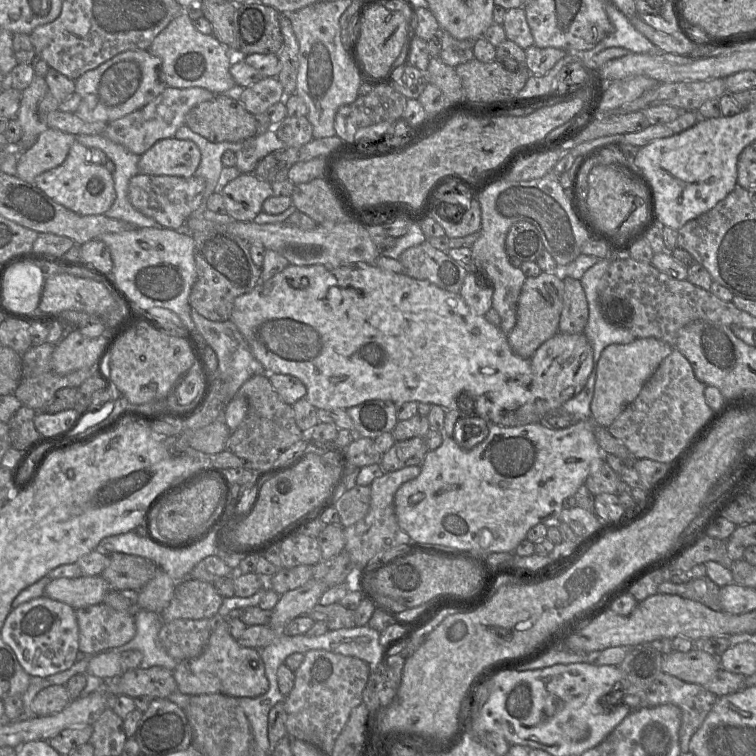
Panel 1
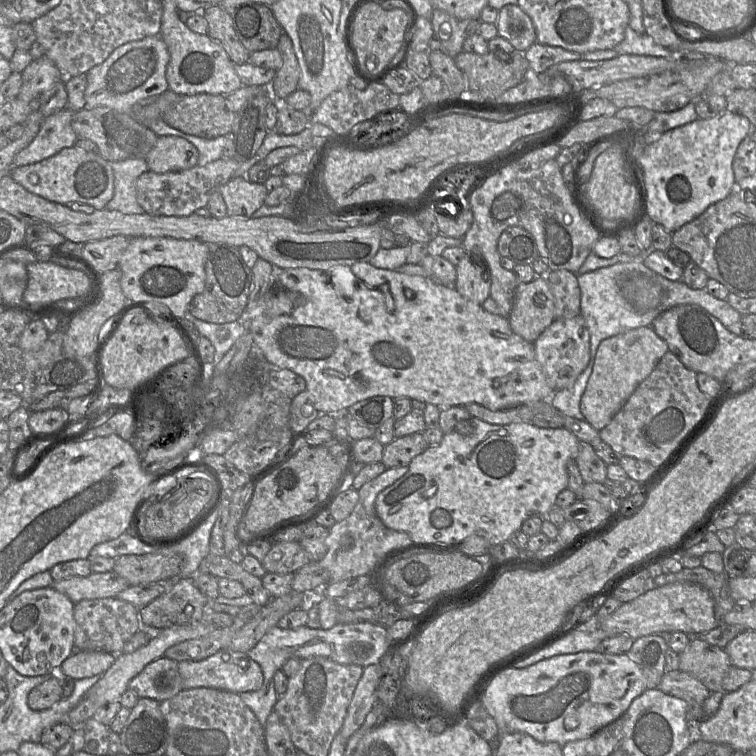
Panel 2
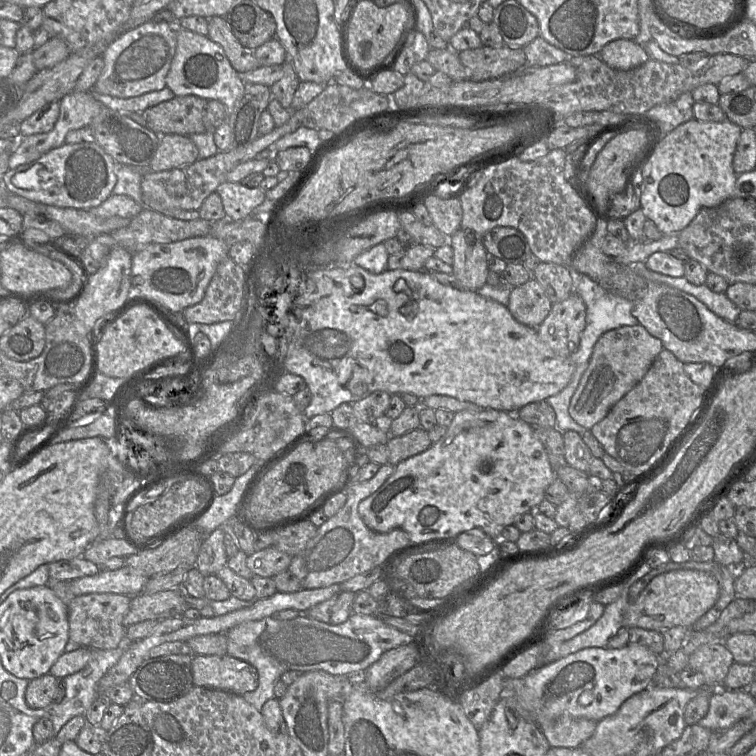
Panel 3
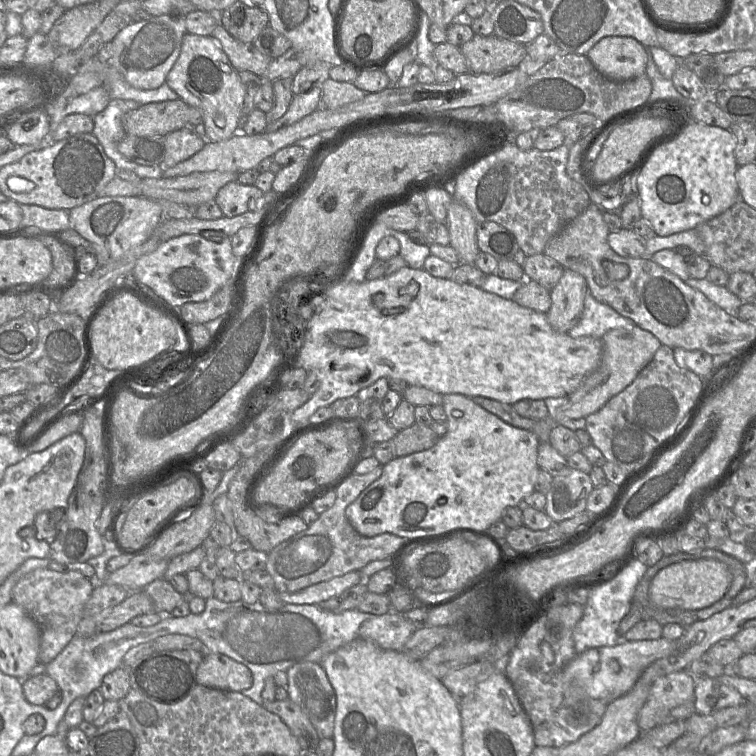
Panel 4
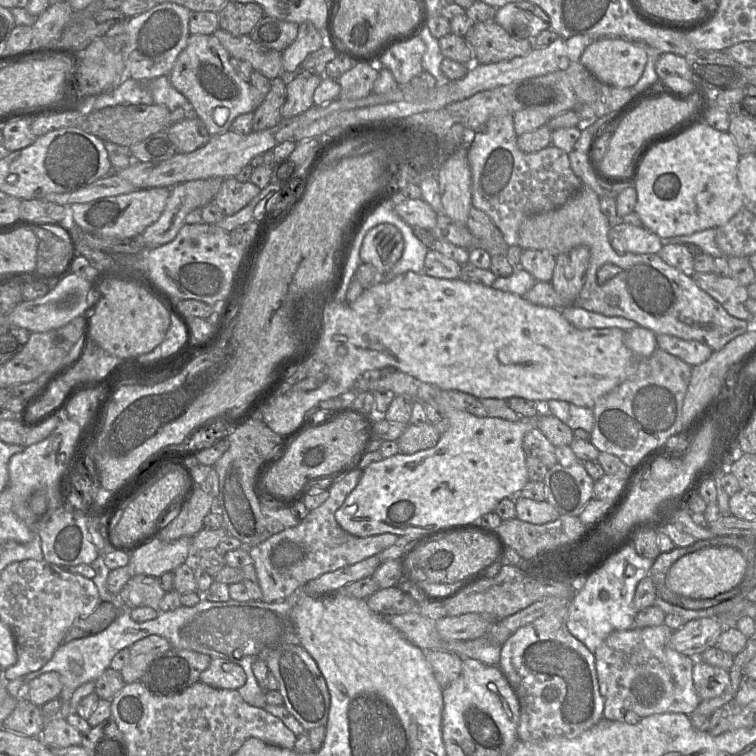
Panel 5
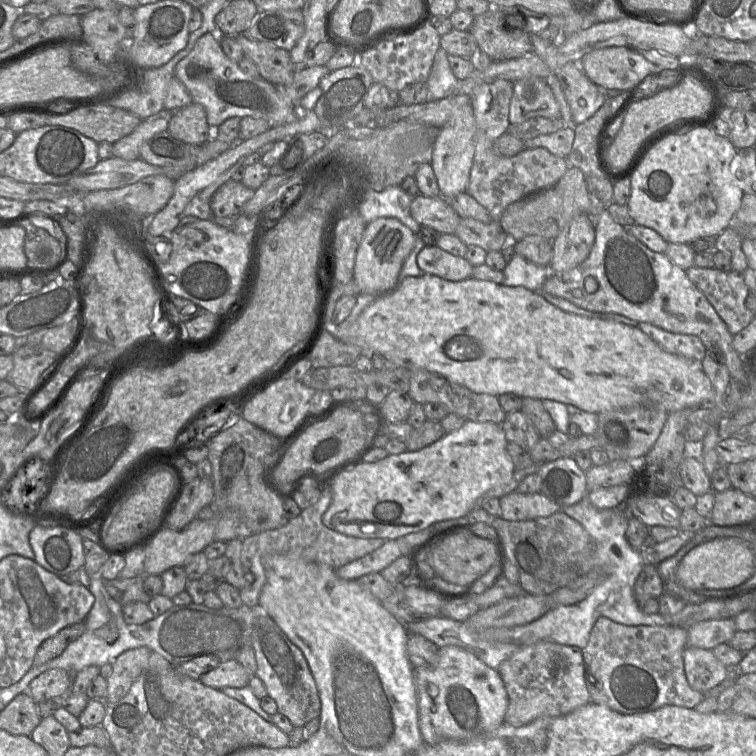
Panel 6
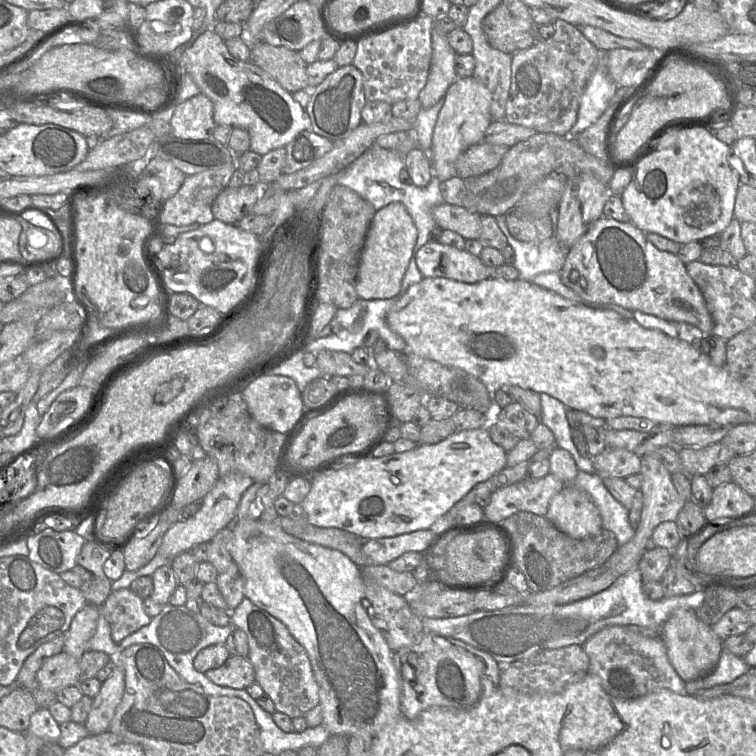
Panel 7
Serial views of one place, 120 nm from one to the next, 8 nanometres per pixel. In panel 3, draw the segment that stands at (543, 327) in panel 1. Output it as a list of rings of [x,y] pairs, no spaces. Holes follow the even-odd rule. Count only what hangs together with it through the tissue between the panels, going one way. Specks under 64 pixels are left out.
[[[531,278],[512,288],[507,308],[519,323],[538,328],[550,313],[552,305],[541,285]]]

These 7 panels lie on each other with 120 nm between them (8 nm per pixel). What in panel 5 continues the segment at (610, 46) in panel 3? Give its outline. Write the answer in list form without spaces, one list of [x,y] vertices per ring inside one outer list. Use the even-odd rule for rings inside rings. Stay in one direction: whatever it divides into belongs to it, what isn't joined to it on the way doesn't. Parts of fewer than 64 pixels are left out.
[[[602,37],[584,50],[580,62],[601,82],[632,88],[642,77],[648,57],[643,44],[618,37]]]

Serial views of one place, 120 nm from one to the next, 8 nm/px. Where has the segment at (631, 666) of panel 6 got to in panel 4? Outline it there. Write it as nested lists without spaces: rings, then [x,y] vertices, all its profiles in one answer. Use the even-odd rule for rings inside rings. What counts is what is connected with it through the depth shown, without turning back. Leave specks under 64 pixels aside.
[[[687,670],[673,672],[656,679],[637,718],[642,733],[664,724],[669,719],[672,709],[693,703],[695,684],[696,678]]]

